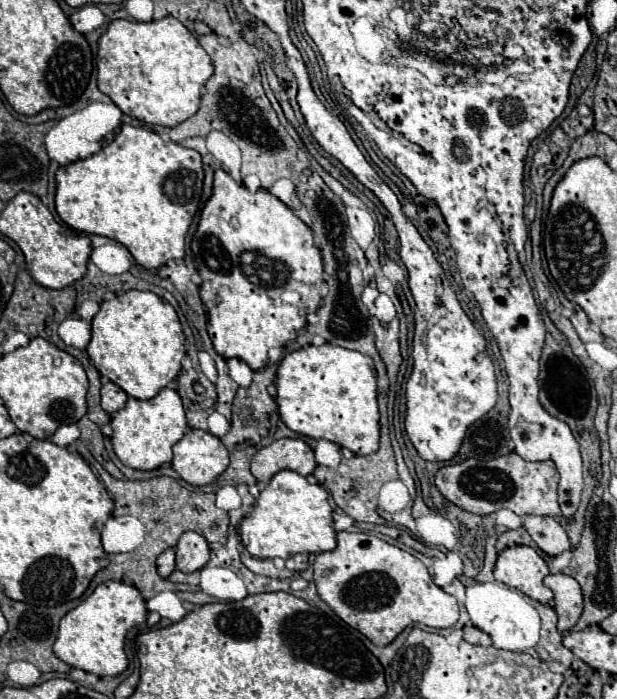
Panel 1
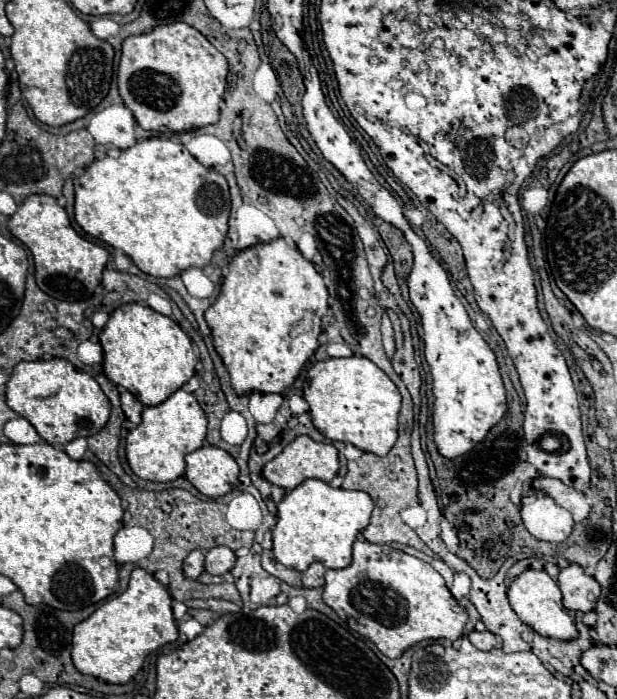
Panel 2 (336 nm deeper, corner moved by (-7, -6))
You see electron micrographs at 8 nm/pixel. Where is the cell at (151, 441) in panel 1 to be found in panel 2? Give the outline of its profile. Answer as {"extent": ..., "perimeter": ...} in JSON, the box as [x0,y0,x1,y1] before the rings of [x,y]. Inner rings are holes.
{"extent":[127,389,207,481],"perimeter":[[[177,389],[167,401],[143,409],[141,423],[127,435],[127,461],[131,471],[149,481],[173,481],[185,473],[185,455],[205,441],[207,419],[193,393]]]}

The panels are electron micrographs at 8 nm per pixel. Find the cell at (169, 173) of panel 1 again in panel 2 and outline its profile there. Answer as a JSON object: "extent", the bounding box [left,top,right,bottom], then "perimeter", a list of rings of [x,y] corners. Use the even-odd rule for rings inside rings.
{"extent":[75,137,229,277],"perimeter":[[[161,137],[139,141],[117,157],[107,155],[97,159],[75,179],[75,221],[79,227],[87,235],[123,251],[151,277],[175,277],[189,267],[205,267],[211,261],[213,251],[223,245],[229,209],[227,179],[213,167],[207,169],[205,165],[199,165],[185,145]]]}

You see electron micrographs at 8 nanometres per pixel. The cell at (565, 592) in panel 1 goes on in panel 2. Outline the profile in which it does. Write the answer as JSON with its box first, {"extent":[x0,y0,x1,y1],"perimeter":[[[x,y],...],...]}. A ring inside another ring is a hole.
{"extent":[557,565,601,613],"perimeter":[[[569,565],[569,567],[561,569],[557,583],[563,593],[563,607],[565,609],[581,611],[581,613],[595,609],[601,587],[593,577],[585,575],[579,565]]]}

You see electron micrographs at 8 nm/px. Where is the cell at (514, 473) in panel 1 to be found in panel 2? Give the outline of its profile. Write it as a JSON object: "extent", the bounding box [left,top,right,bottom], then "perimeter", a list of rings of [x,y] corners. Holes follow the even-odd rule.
{"extent":[533,477,589,521],"perimeter":[[[535,477],[533,479],[533,489],[549,495],[557,505],[567,509],[573,515],[573,521],[583,521],[589,515],[589,501],[583,493],[575,491],[573,487],[563,485],[559,479],[551,477]]]}

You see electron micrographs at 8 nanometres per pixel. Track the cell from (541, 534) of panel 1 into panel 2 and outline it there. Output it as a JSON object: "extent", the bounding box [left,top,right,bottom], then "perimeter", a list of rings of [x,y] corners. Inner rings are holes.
{"extent":[521,495,573,543],"perimeter":[[[545,495],[521,505],[521,517],[533,537],[549,543],[563,543],[573,529],[571,513]]]}

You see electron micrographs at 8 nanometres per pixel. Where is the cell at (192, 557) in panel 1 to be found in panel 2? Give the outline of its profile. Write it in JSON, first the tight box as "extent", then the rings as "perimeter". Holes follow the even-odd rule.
{"extent":[205,547,235,575],"perimeter":[[[213,547],[205,553],[205,571],[211,575],[227,573],[235,563],[235,553],[229,547]]]}

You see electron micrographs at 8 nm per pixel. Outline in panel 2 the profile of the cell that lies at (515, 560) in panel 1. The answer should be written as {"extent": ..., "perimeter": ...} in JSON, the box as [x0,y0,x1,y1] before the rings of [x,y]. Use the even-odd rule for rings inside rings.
{"extent":[507,569,577,641],"perimeter":[[[525,569],[509,585],[507,597],[509,597],[509,603],[511,603],[513,611],[521,617],[521,621],[527,623],[531,629],[535,629],[539,635],[561,639],[561,641],[569,641],[569,639],[577,637],[575,615],[563,607],[559,587],[557,587],[557,583],[545,571]]]}

